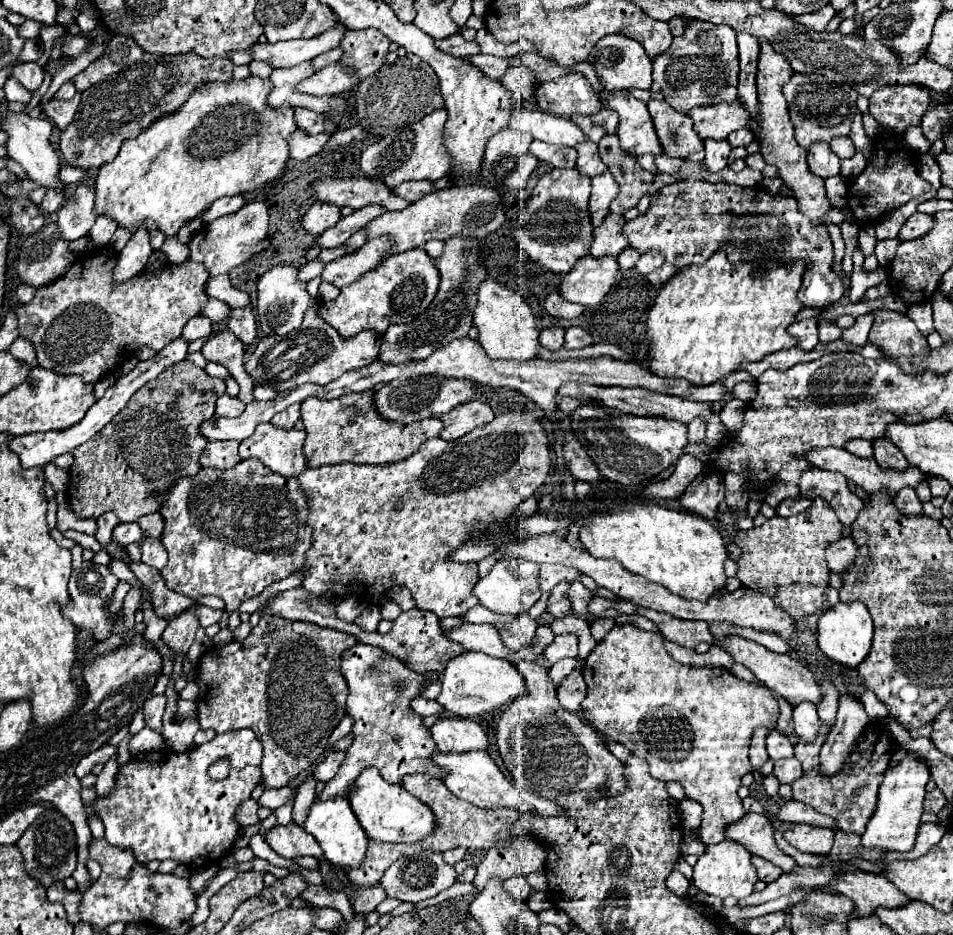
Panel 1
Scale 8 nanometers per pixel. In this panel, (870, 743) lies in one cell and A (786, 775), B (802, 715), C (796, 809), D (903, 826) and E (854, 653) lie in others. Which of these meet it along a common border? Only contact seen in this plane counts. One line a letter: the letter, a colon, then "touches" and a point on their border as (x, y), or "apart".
A: touches (801, 768)
B: touches (814, 740)
C: touches (818, 811)
D: touches (875, 803)
E: apart

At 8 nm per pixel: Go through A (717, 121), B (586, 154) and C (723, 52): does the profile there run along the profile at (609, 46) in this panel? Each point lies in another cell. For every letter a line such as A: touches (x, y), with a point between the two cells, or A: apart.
A: apart
B: apart
C: touches (651, 74)

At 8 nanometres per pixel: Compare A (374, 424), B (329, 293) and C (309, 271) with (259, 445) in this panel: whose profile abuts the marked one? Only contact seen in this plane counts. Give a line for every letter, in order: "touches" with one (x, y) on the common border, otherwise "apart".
A: touches (302, 450)
B: apart
C: apart

